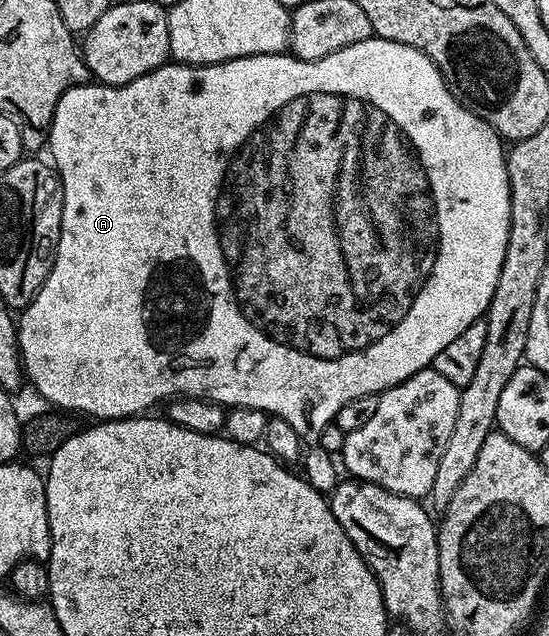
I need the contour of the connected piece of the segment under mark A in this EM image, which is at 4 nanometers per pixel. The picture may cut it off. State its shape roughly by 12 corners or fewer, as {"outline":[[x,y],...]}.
{"outline":[[370,37],[59,97],[58,412],[302,441],[489,310],[506,144]]}

